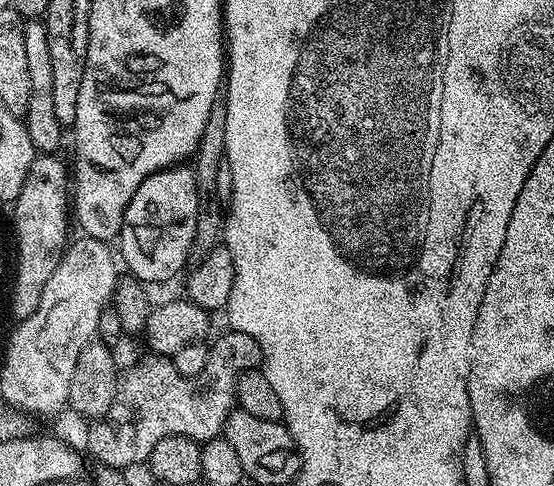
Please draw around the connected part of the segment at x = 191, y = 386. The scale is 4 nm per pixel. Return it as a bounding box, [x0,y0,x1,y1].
[85,330,262,470]

